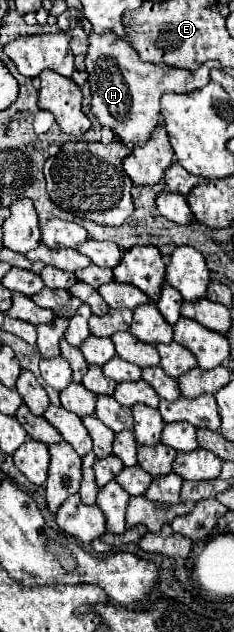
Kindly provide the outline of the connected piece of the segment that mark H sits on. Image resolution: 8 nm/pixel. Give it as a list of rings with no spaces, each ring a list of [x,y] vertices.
[[[113,33],[89,35],[89,51],[87,51],[87,73],[89,85],[93,93],[91,111],[99,119],[103,127],[115,131],[121,143],[125,145],[145,145],[153,133],[153,129],[161,123],[159,99],[163,93],[193,93],[207,85],[209,69],[213,63],[201,65],[199,71],[185,71],[185,69],[171,69],[167,65],[145,63],[137,55],[137,51],[127,43],[119,41]]]

